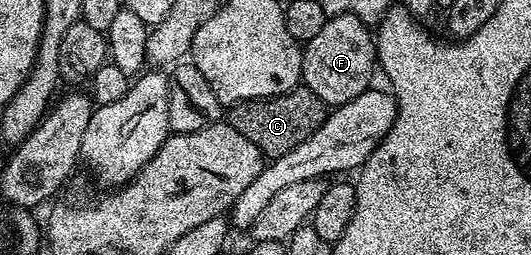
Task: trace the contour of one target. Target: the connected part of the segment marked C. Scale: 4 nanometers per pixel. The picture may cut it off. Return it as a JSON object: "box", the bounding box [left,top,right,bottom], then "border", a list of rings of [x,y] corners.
{"box":[227,86,327,158],"border":[[[298,86],[285,92],[282,96],[271,96],[267,100],[250,100],[244,104],[234,104],[228,109],[227,123],[247,142],[255,142],[262,157],[272,158],[287,154],[287,150],[295,150],[299,142],[311,138],[315,130],[327,115],[327,105],[314,92],[304,86]]]}

